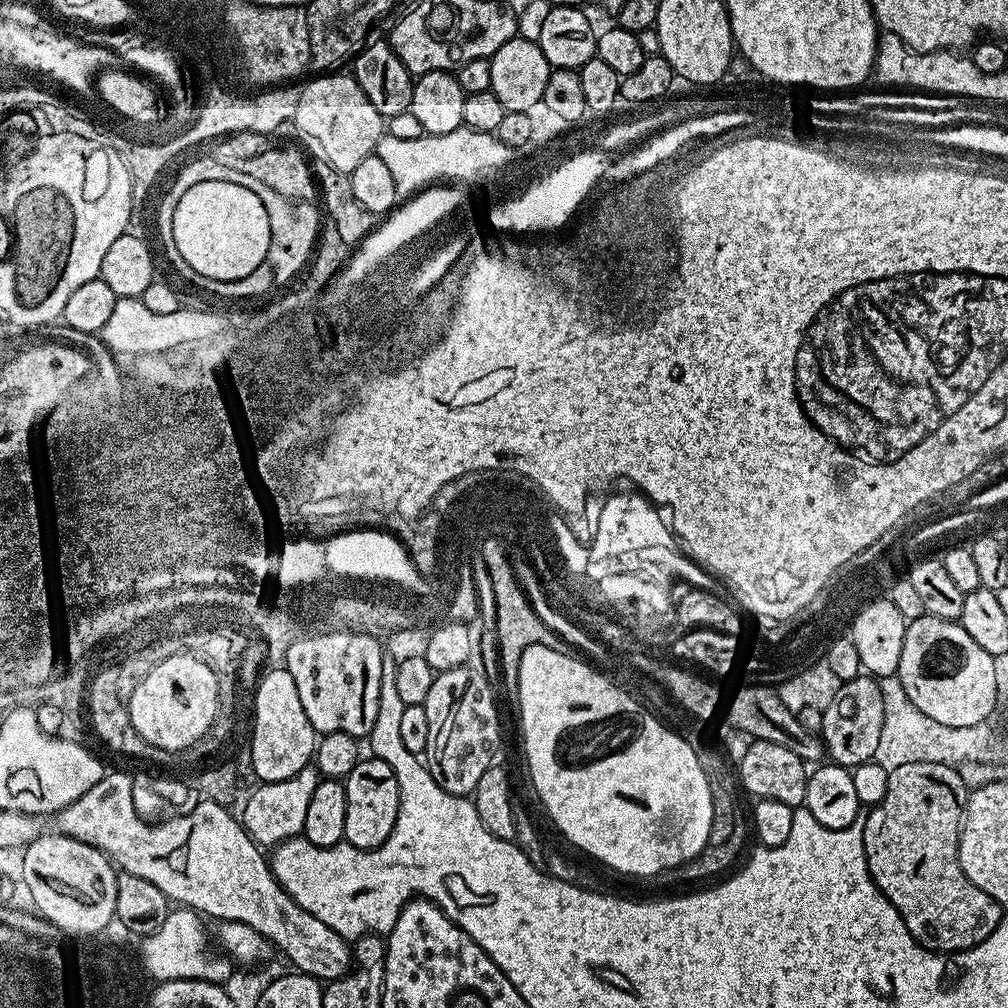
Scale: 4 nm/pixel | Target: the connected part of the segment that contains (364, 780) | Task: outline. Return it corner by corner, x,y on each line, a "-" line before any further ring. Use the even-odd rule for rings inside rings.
361,758
343,781
346,790
344,840
365,850
384,844
394,830
400,805
400,787
394,770
384,760

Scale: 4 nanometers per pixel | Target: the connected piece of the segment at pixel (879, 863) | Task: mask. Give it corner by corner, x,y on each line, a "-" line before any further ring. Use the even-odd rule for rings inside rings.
911,762
897,769
889,771
888,781
886,782
885,796
876,804
867,809
863,817
864,825
864,853
868,863
868,875
876,883
876,889
887,898
898,910
900,917
906,922
906,930
910,930
912,937
922,945
923,948
929,948
932,952
941,954
951,954
954,952
964,952
967,948
978,946
1000,925
1002,909
999,902
995,901
990,894
984,893
970,882
966,874
963,873
962,866
959,864
959,834
962,821
962,806
968,800
970,790
963,784
962,778
959,777
957,769
950,765
940,765
938,762

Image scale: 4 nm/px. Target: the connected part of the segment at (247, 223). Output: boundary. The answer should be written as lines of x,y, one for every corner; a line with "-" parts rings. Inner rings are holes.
203,180
182,194
176,207
171,209
170,219
174,234
172,248
196,271
197,277
237,280
265,267
270,250
270,218
266,218
266,206
262,206
262,198
254,190
246,190
246,186
234,182

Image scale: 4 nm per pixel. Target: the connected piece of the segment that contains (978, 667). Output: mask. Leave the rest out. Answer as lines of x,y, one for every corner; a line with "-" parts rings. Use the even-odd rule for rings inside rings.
925,614
917,620
907,621
904,637
902,638
902,656
898,658
898,666
896,667
896,676
899,677
902,690
906,692
906,697
922,712
927,718
932,718
935,722
942,722
945,726
952,727
968,727
987,721
992,715
991,712
997,711
995,700
995,682
994,682
994,662
990,654
986,654
986,650
982,650
982,646
978,646
978,642
974,642
974,638
970,638
970,634
966,634
964,627
955,620
943,620
942,618
934,618

